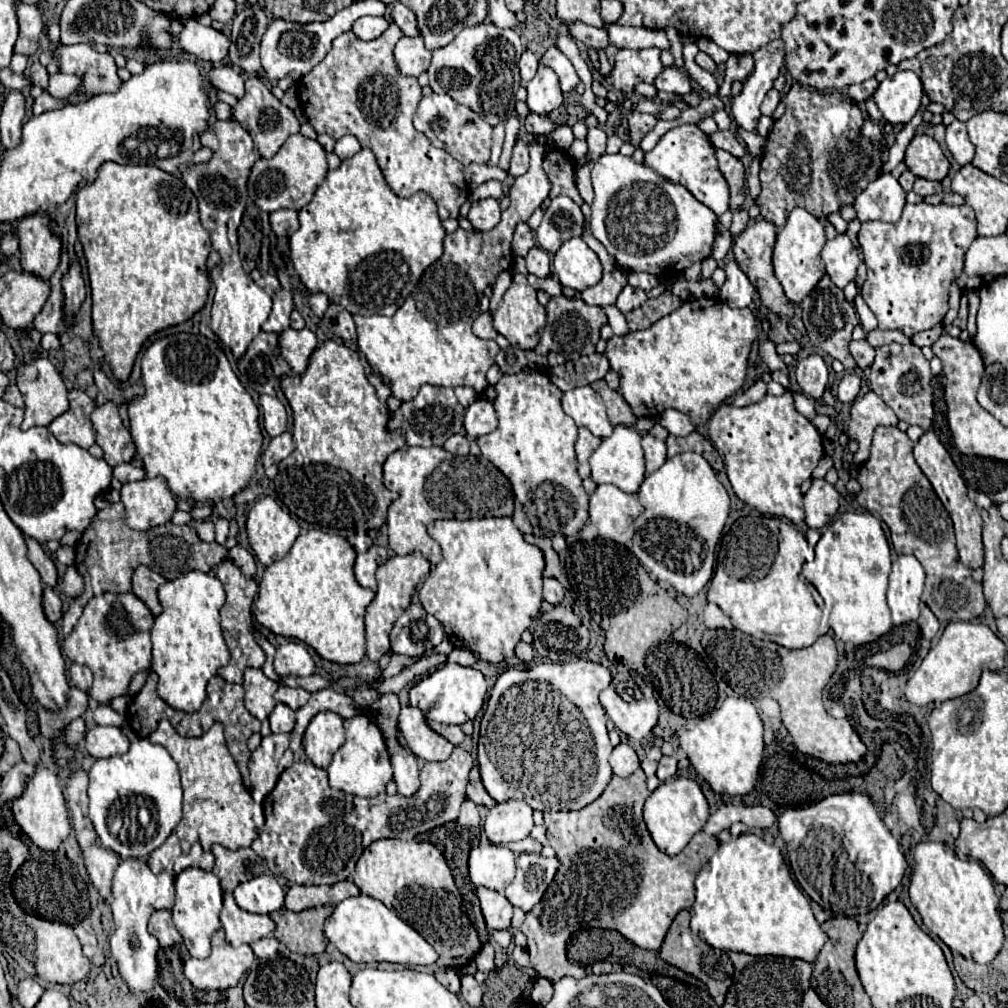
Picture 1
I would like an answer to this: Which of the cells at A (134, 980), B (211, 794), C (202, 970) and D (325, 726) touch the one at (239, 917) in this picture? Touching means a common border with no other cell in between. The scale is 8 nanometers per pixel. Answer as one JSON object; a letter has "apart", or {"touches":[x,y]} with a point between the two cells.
{"A":"apart","B":"apart","C":{"touches":[229,942]},"D":"apart"}

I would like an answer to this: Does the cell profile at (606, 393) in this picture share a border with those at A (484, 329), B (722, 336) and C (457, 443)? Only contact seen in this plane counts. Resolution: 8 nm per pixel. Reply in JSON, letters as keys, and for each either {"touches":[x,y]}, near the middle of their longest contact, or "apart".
{"A":"apart","B":{"touches":[627,403]},"C":"apart"}

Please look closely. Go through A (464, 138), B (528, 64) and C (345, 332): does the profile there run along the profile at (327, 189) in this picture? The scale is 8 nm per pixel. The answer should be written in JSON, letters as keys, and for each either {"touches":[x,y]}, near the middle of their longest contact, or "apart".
{"A":"apart","B":"apart","C":{"touches":[343,307]}}

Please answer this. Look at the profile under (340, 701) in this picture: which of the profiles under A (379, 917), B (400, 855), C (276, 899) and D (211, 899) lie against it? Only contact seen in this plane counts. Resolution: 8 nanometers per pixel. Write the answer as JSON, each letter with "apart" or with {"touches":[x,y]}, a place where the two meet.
{"A":"apart","B":"apart","C":"apart","D":"apart"}

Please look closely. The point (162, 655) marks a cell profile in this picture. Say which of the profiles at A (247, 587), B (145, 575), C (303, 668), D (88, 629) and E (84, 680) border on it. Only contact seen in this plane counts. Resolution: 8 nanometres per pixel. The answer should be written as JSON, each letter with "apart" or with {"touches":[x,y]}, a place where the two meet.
{"A":{"touches":[220,614]},"B":{"touches":[159,599]},"C":"apart","D":{"touches":[151,657]},"E":"apart"}

